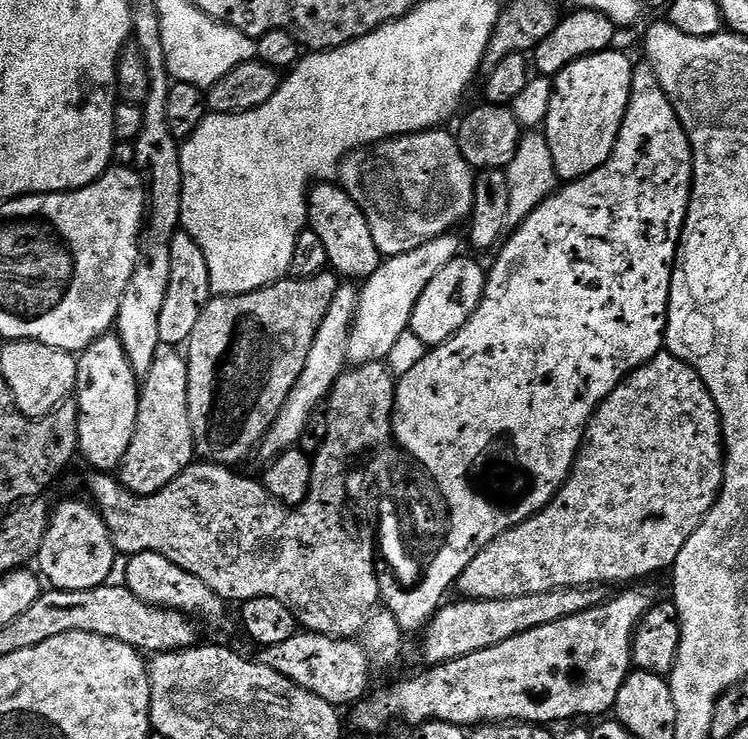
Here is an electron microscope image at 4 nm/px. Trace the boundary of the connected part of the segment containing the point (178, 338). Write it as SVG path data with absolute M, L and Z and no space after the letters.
M177 232L174 242L170 242L170 287L166 290L166 303L162 306L162 315L158 321L161 345L187 345L190 334L194 334L198 318L202 318L202 310L206 310L213 295L210 266L206 266L206 254L202 254L202 246L198 246L198 242L190 238L188 232Z

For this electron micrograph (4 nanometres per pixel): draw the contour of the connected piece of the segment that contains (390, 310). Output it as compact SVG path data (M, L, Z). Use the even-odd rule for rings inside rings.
M449 234L426 242L426 246L418 246L418 250L389 256L381 262L378 270L363 281L359 291L360 305L348 339L347 363L357 366L387 361L394 342L398 342L398 334L409 331L412 311L418 298L422 298L422 290L430 286L430 278L434 278L434 274L438 274L438 270L442 270L446 262L461 255L461 252L459 238L456 234Z

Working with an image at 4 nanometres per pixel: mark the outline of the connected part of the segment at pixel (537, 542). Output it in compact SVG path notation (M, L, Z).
M662 350L650 362L646 362L641 368L635 368L629 372L628 377L615 388L608 397L596 408L592 421L588 424L588 433L584 436L584 446L580 449L580 455L576 457L576 464L572 467L572 474L568 481L558 490L558 494L538 514L531 516L529 520L523 520L520 524L508 528L500 536L494 538L466 566L454 588L461 597L470 600L497 600L498 598L518 598L526 594L542 594L546 590L555 588L590 588L593 586L613 586L623 580L628 582L640 582L643 576L652 576L655 572L671 569L676 563L678 554L682 554L682 546L698 530L702 518L712 509L716 501L716 495L724 481L724 431L720 428L720 415L714 406L714 398L710 398L710 390L698 378L698 374L686 362L673 356L671 352Z

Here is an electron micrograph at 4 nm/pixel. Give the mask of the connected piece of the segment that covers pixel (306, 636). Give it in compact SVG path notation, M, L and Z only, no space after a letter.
M300 630L294 638L286 638L286 642L278 642L278 646L263 649L262 655L262 662L282 674L282 678L290 678L290 682L302 686L302 690L310 690L310 694L318 694L318 698L326 698L331 704L355 706L369 695L368 683L374 668L363 643L355 639Z

